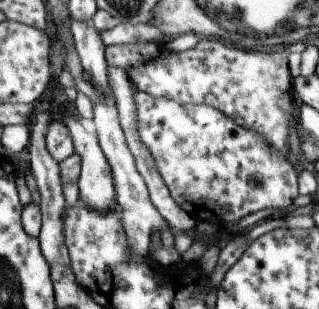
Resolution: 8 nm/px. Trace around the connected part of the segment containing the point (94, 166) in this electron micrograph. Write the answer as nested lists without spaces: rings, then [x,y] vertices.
[[[65,115],[63,122],[68,124],[76,146],[77,155],[81,155],[82,169],[79,172],[79,197],[83,203],[89,205],[89,209],[97,211],[113,211],[116,209],[116,189],[113,187],[114,175],[99,141],[99,136],[91,126],[82,119],[73,119],[71,115]]]

